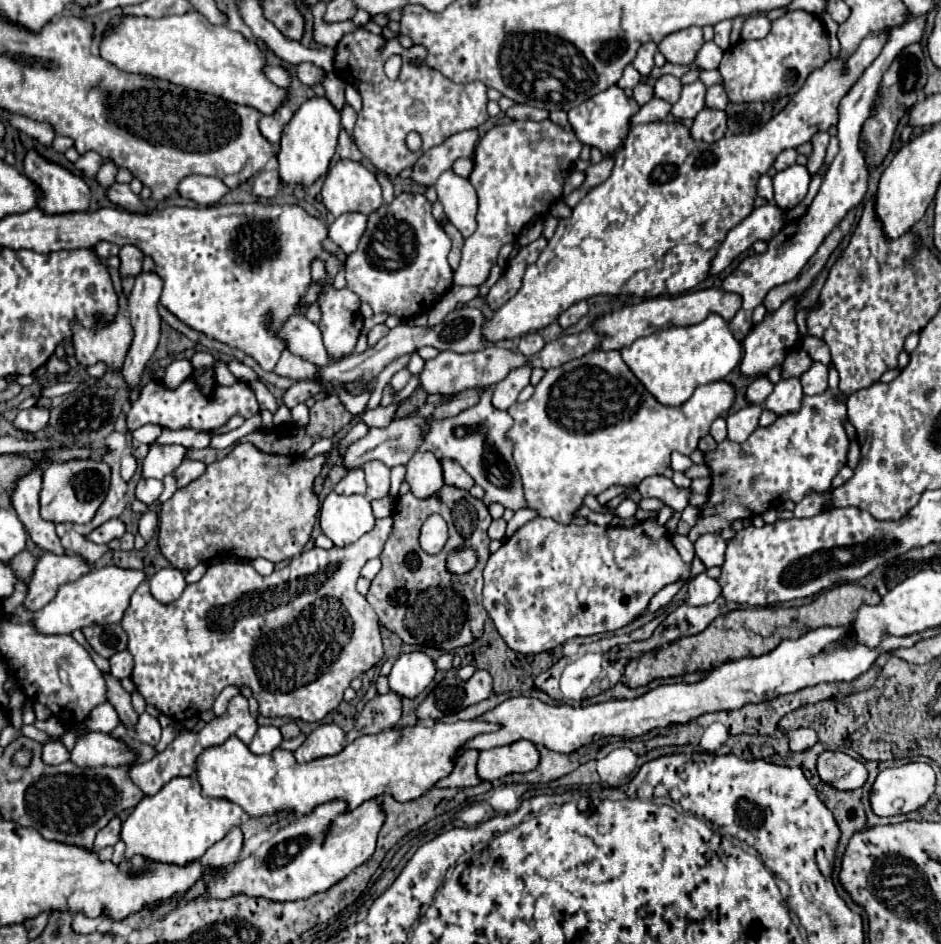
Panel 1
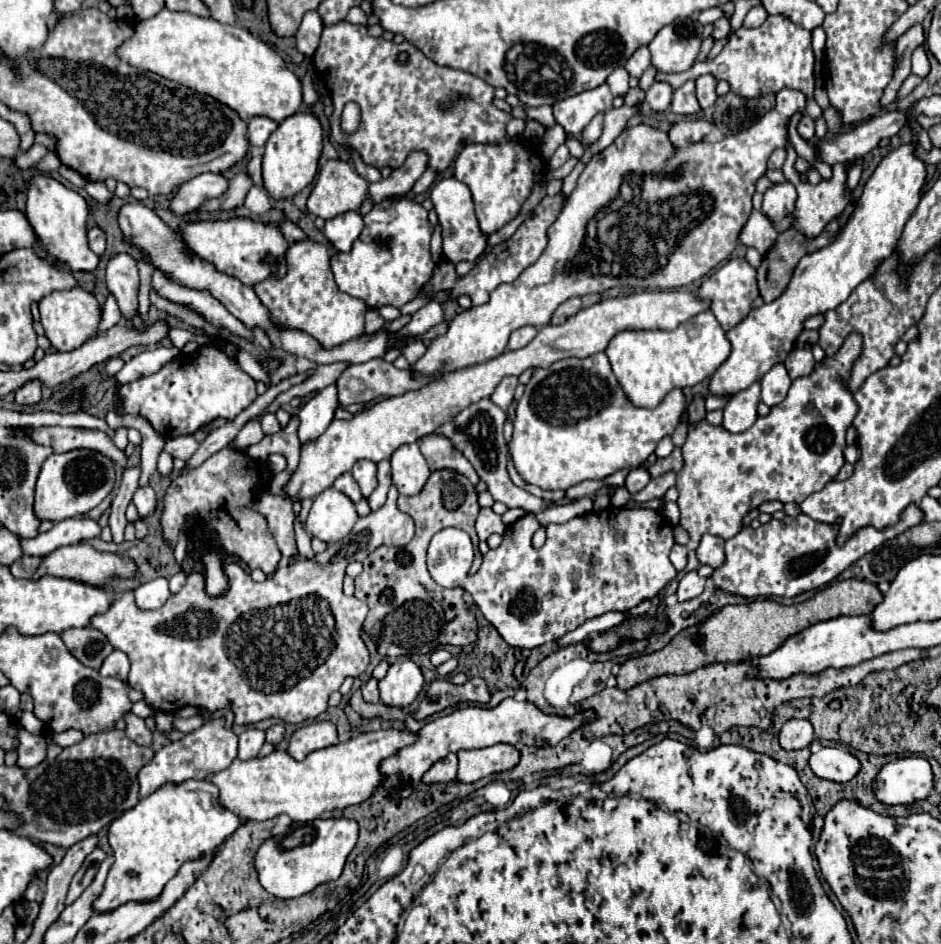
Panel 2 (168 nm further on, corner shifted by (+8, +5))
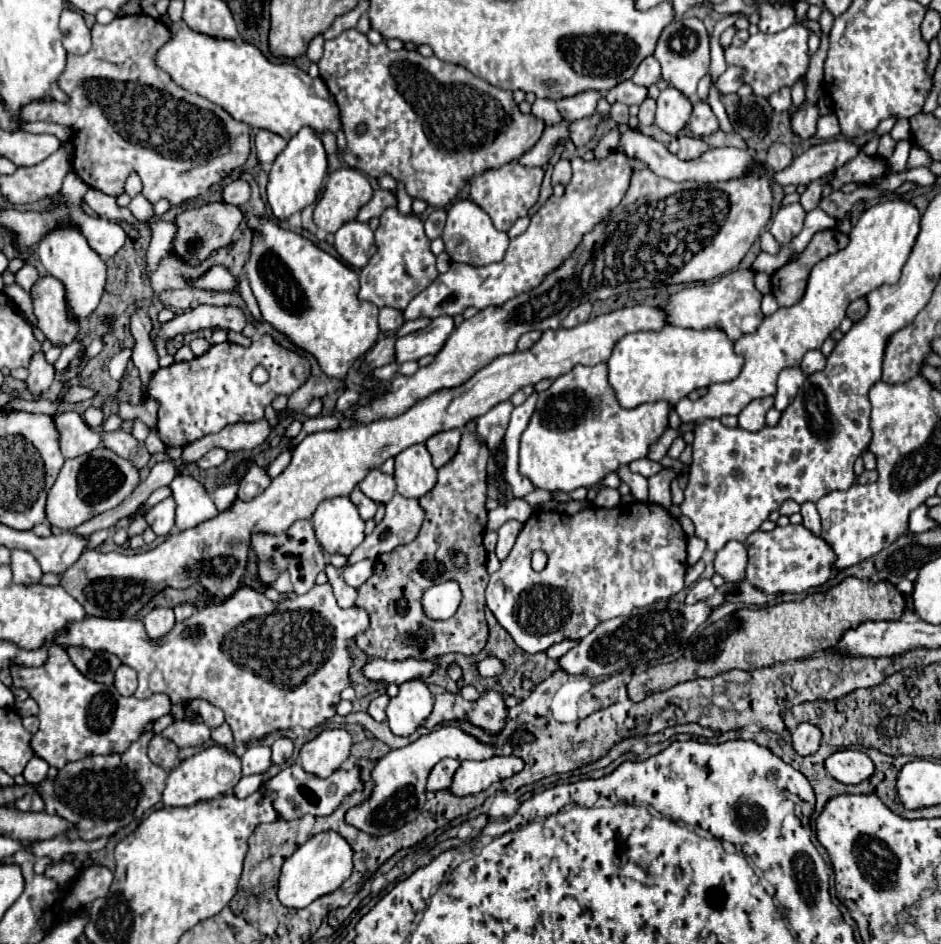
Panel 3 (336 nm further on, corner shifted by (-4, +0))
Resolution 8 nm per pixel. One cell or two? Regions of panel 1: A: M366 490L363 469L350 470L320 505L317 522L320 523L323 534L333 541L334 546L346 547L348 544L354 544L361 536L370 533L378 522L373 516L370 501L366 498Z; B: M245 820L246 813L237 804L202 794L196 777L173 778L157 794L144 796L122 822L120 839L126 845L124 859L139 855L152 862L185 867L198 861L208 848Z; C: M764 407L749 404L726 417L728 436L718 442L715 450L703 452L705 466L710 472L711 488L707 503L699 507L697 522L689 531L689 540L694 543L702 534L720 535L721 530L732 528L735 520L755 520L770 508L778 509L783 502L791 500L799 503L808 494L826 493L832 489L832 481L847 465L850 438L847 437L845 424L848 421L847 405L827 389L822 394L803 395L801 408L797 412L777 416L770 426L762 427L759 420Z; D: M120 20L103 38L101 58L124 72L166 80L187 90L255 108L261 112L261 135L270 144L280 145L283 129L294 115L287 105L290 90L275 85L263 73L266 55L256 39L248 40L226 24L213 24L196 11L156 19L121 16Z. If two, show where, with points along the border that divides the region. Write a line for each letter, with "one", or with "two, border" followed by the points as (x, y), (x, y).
A: two, border (333, 491), (341, 494), (360, 493), (365, 495)
B: one
C: two, border (759, 425), (741, 442), (727, 438)
D: two, border (286, 104), (282, 103), (273, 112), (261, 115)

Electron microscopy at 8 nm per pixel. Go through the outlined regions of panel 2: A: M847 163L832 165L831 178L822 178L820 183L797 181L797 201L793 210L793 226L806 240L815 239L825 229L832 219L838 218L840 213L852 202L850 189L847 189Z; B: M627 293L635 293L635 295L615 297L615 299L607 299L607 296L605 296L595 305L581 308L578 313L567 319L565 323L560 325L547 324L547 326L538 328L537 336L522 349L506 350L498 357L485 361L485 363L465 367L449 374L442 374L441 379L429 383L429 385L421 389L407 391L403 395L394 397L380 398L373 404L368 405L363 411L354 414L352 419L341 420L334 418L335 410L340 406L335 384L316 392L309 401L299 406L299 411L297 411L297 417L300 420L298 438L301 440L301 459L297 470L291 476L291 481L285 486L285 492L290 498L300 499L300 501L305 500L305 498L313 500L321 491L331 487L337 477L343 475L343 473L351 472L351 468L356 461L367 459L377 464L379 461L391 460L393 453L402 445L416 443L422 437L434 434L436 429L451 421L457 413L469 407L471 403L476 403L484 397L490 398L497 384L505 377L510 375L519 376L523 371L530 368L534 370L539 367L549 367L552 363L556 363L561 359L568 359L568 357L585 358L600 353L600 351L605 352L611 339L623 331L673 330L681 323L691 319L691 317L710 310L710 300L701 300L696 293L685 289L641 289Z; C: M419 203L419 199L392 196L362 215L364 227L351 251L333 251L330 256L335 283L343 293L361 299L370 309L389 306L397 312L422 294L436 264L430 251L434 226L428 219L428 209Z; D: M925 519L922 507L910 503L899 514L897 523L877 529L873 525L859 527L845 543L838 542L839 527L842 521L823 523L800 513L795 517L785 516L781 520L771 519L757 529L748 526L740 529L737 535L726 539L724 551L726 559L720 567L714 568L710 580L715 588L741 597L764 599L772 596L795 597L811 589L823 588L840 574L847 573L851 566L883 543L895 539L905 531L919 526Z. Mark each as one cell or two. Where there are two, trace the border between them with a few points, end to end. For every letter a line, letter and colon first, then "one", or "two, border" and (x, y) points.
A: one
B: two, border (334, 418), (315, 440), (301, 444)
C: one
D: one

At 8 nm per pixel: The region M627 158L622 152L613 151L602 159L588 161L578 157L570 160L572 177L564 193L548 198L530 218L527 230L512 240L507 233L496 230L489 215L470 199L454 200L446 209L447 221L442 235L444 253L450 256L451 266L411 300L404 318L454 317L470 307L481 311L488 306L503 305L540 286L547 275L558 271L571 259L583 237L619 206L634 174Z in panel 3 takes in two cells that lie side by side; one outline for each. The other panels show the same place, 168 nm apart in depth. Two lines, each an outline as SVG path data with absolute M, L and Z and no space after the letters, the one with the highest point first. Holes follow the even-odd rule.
M613 151L602 159L588 161L578 157L570 160L572 177L564 193L548 198L530 218L527 230L510 240L503 260L486 266L452 262L447 272L437 276L427 289L411 300L405 308L404 318L454 317L470 307L481 311L488 306L503 305L507 300L540 286L547 275L558 271L567 259L571 259L583 237L619 206L634 174L627 158L622 152Z
M470 199L454 200L446 209L447 221L443 229L444 253L450 256L452 262L486 266L503 260L510 244L507 233L496 230L489 215L471 203Z

